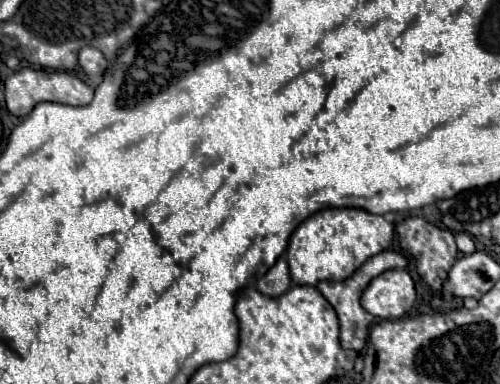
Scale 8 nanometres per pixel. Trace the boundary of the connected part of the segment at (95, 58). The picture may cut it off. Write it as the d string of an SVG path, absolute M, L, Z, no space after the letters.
M85 47L79 51L79 65L87 75L103 75L107 69L107 59L99 49Z

